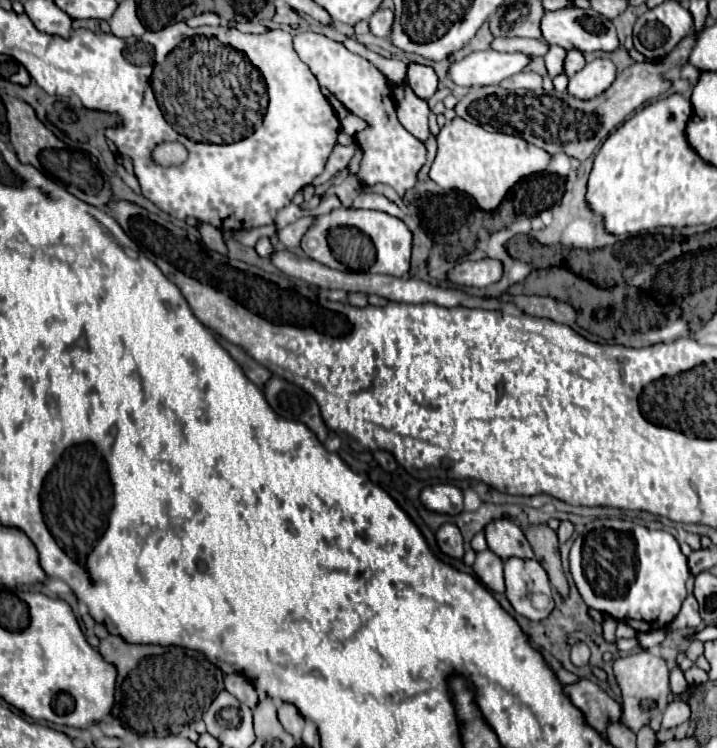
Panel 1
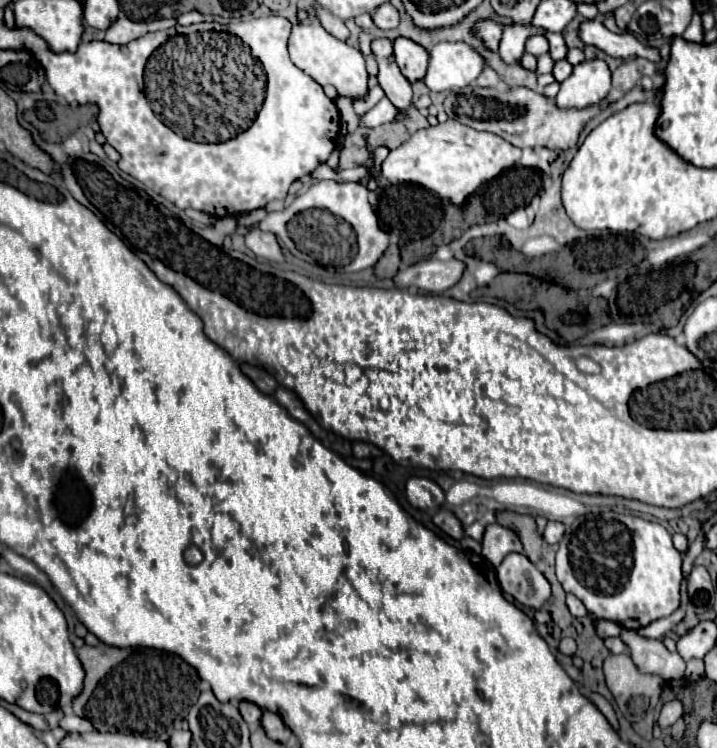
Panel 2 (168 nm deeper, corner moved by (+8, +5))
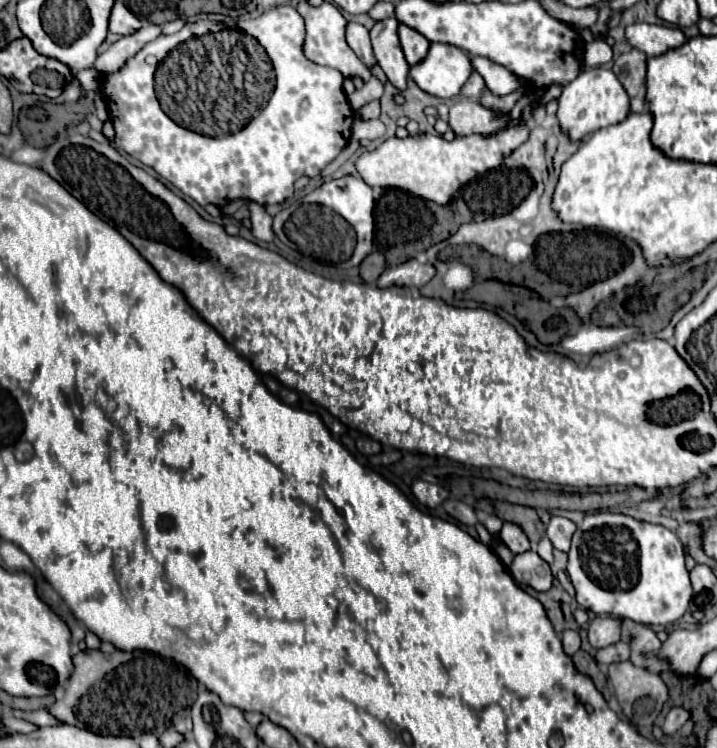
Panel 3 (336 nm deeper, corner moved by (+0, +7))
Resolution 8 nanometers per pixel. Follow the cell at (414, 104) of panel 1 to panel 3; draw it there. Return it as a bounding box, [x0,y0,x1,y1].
[371,18,409,90]

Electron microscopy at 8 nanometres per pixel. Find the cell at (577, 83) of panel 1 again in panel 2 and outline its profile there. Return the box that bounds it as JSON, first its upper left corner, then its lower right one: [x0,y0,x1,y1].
[555,60,611,108]

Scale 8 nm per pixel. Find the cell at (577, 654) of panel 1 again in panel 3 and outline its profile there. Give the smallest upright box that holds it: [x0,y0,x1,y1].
[563,630,581,656]

